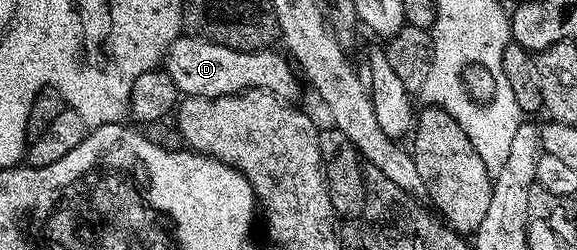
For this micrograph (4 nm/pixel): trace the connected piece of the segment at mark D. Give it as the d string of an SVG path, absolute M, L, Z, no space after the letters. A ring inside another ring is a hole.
M181 36L167 50L165 69L180 95L188 98L219 98L223 94L240 94L242 90L268 90L284 100L295 100L299 94L300 75L282 53L275 52L271 48L241 52L204 38Z

